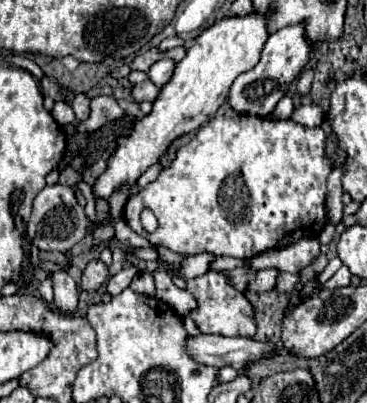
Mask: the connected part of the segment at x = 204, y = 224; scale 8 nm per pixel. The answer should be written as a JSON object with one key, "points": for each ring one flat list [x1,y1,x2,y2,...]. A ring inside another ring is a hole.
{"points":[[216,116,212,120,206,122,206,126,202,126,196,136,182,146,174,160,170,162,170,166,166,166,160,176,150,182,146,188,142,188,138,194,130,196,126,202,126,212,122,212,122,216,126,218,126,224,140,236,148,238,154,246,164,246,170,248,172,252,178,252,182,256,194,256,194,254,202,254,208,252,212,256,232,256,232,258,254,258,262,252,268,250,278,250,284,248,288,244,284,244,286,240,292,238,292,242,300,240,300,238,318,238,320,232,324,230,324,226,328,224,328,212,326,212,326,180,334,168,334,158,326,158,326,142,328,136,322,128,308,128,302,124,296,124,294,120,274,120,274,118,262,118,262,116],[148,208,154,212,154,216,158,218,158,228,150,234,144,232,144,226,140,222,140,214,142,210]]}

